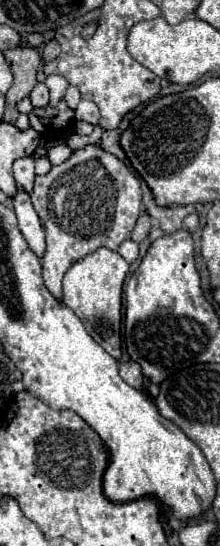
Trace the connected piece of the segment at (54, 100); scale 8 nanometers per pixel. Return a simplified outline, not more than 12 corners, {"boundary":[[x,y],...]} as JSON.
{"boundary":[[48,75],[50,103],[58,105],[64,97],[68,81],[60,75]]}

